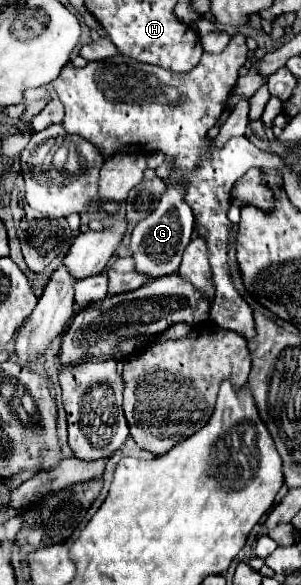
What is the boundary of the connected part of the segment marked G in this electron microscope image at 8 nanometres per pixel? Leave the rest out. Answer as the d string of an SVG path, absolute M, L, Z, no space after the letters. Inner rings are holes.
M167 182L167 188L159 200L159 206L141 222L131 232L131 256L135 260L135 272L145 274L149 278L161 278L161 276L171 276L179 270L181 256L191 242L193 234L193 210L185 202L185 182Z

